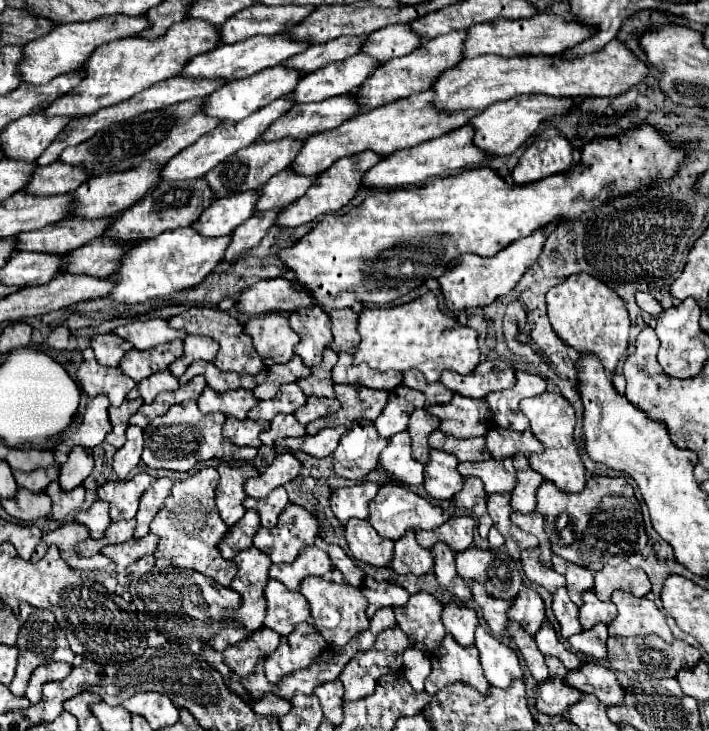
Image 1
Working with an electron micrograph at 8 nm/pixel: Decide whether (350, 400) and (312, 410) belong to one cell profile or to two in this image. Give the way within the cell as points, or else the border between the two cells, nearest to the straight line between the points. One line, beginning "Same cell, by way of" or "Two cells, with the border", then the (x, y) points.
Two cells, with the border (306, 425), (309, 424), (309, 422), (312, 422), (313, 420), (317, 420), (317, 418), (327, 417), (336, 414), (341, 409), (341, 403), (336, 399)

